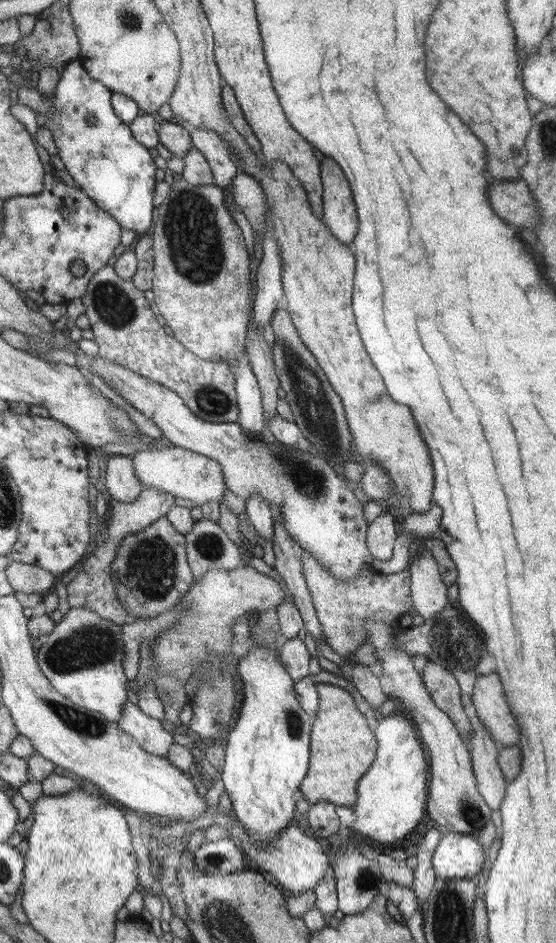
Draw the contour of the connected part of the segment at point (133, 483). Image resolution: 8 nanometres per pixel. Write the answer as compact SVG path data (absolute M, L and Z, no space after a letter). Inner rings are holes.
M112 455L105 464L105 488L107 489L107 497L111 501L117 502L133 502L143 489L139 480L135 478L136 474L132 460L127 455Z

